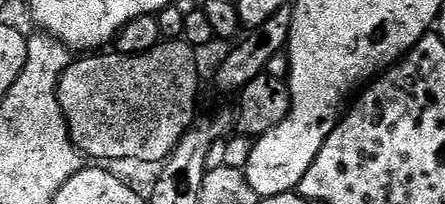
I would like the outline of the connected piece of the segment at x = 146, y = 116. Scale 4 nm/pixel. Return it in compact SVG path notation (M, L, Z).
M180 40L161 42L137 56L122 56L115 50L109 52L109 56L88 54L73 59L72 65L62 74L56 96L68 124L68 133L81 153L88 158L93 156L96 159L93 161L137 160L140 164L163 165L198 116L196 95L200 92L200 72L196 69L197 53L191 44Z

